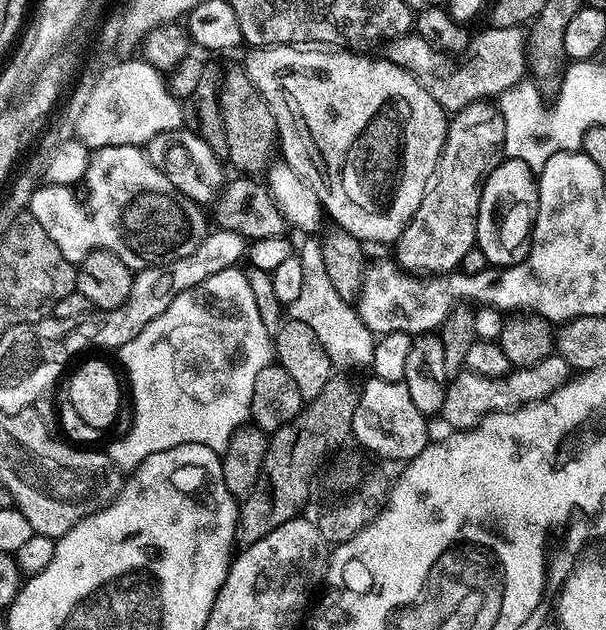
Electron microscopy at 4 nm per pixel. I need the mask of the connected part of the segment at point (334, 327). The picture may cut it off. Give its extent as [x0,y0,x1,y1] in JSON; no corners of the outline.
[287,239,377,365]

